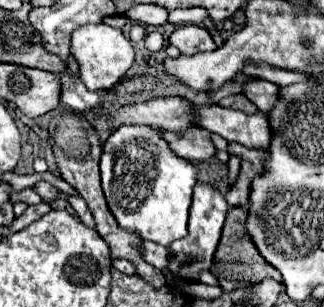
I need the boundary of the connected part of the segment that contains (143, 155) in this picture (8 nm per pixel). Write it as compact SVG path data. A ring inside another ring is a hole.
M120 126L112 132L104 142L100 172L104 198L112 216L120 222L120 228L162 246L186 236L188 208L198 168L192 162L178 158L154 128Z

